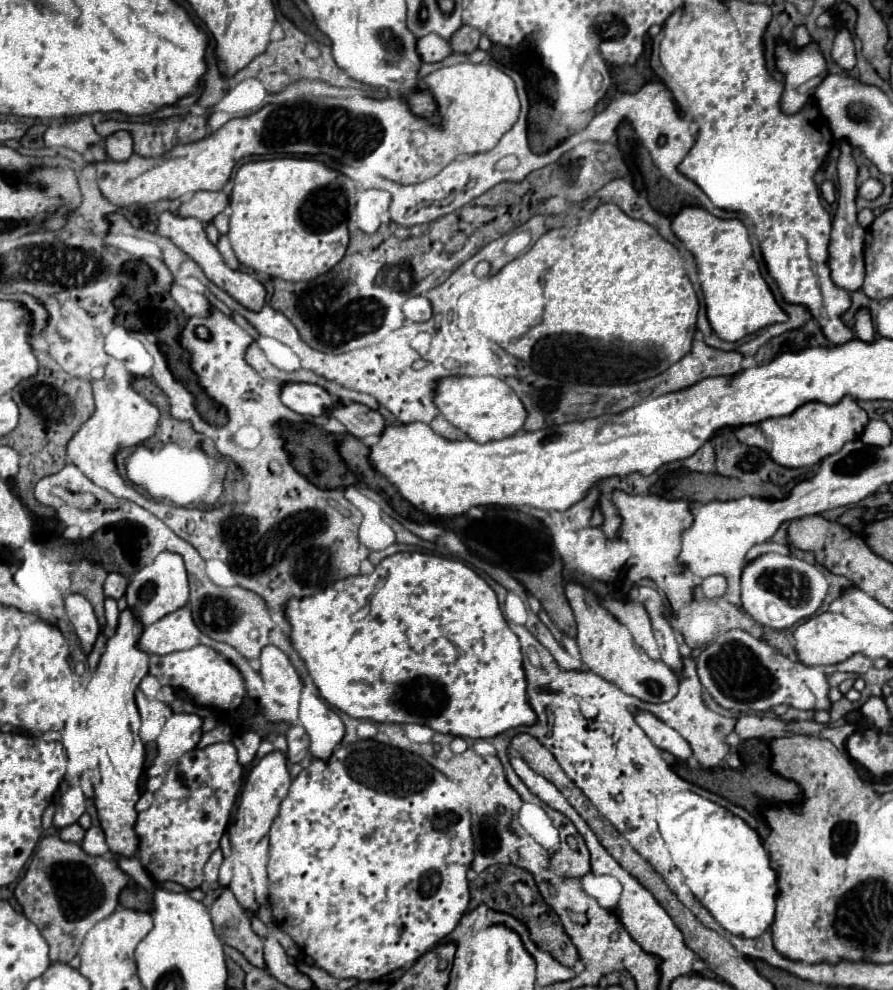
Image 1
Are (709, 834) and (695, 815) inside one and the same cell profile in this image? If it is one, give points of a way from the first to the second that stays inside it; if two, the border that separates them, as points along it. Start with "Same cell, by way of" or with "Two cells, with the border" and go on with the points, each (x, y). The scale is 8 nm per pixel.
Same cell, by way of (696, 829)

